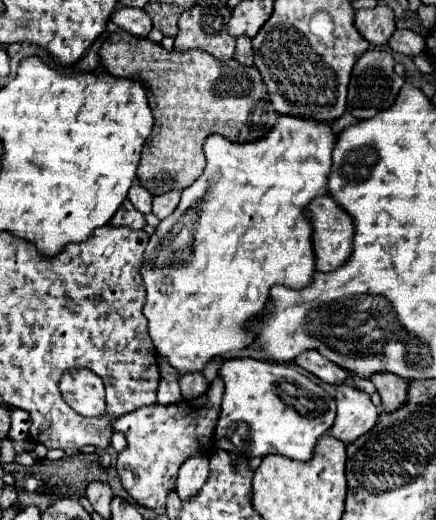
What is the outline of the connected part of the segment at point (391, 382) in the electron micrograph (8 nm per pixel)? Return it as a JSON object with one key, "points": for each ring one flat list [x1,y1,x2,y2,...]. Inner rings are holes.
{"points":[[377,374,371,380,381,396,381,404,383,404,383,412,395,412,399,410,405,402,407,402,407,388,409,382,401,380,399,376,393,374]]}

